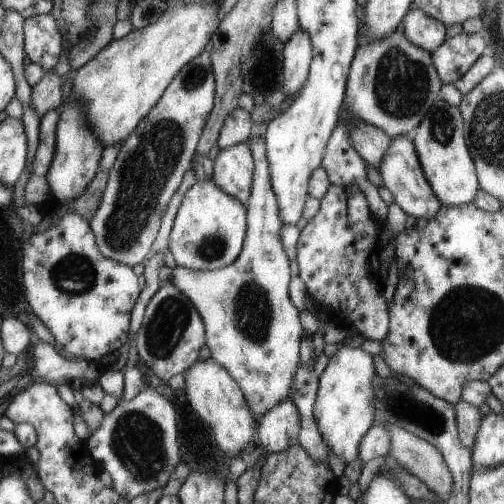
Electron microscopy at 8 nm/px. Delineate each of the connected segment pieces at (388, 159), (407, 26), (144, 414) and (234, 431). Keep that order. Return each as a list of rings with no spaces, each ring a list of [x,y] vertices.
[[[406,135],[392,138],[382,165],[377,169],[384,179],[384,187],[394,195],[395,203],[402,208],[406,215],[425,218],[430,222],[440,214],[443,204],[440,203],[439,196],[435,194],[427,176],[424,175],[414,142]]]
[[[412,8],[400,28],[412,43],[432,54],[446,41],[447,26],[418,8]]]
[[[146,386],[132,399],[120,399],[116,408],[104,414],[102,424],[89,437],[92,457],[110,473],[113,489],[125,499],[164,487],[179,464],[178,428],[174,406],[154,388]]]
[[[212,358],[200,359],[185,374],[191,408],[213,429],[219,450],[230,460],[240,456],[250,442],[257,442],[258,426],[245,392]]]

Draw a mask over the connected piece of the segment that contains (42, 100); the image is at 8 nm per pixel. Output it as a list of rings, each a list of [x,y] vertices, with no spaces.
[[[54,69],[48,70],[39,83],[32,87],[33,108],[40,118],[46,112],[58,109],[62,104],[63,81]]]

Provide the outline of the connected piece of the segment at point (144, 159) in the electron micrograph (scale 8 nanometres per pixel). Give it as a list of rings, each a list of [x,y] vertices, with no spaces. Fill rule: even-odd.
[[[210,48],[180,70],[154,109],[120,144],[100,205],[91,217],[99,250],[108,259],[136,266],[151,254],[163,215],[184,173],[193,166],[207,119],[215,109]]]

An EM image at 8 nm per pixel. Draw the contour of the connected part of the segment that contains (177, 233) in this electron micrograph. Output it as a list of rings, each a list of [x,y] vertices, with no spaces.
[[[206,178],[197,180],[180,204],[180,209],[174,220],[174,227],[170,232],[170,243],[168,251],[176,260],[176,265],[194,270],[214,271],[235,262],[243,253],[243,242],[246,240],[246,206],[234,195],[227,194],[219,187],[214,179]]]

